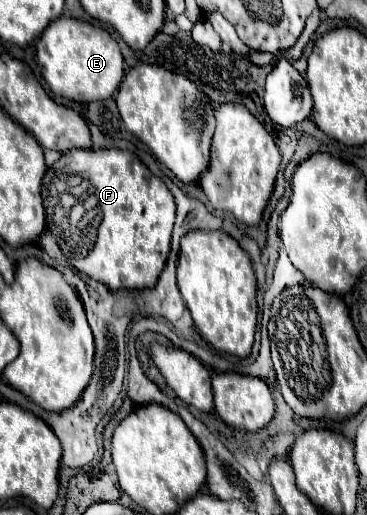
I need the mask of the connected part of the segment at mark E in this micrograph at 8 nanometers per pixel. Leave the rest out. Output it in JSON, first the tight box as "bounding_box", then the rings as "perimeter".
{"bounding_box":[37,18,125,102],"perimeter":[[[57,18],[43,30],[37,40],[37,64],[53,94],[77,102],[111,98],[125,74],[121,50],[109,32],[77,18]]]}

